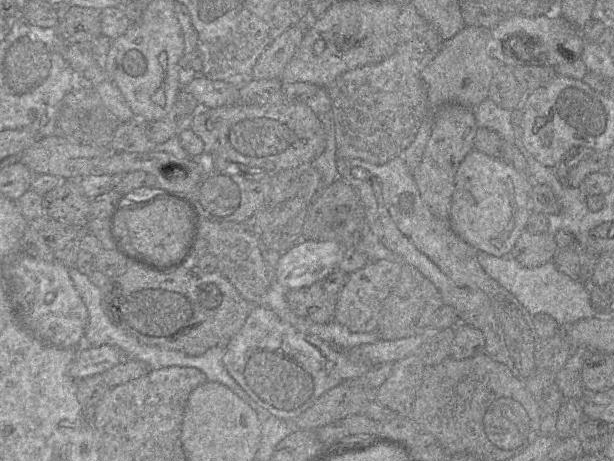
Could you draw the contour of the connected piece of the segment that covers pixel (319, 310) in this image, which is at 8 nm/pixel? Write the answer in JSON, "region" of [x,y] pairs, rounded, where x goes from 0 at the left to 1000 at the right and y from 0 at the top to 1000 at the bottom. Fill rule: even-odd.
{"region":[[[554,586],[503,623],[471,629],[466,653],[484,685],[516,703],[544,696],[554,633],[568,594]]]}

